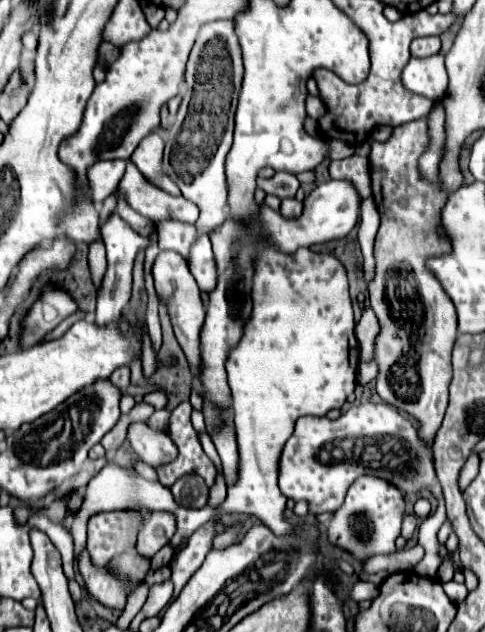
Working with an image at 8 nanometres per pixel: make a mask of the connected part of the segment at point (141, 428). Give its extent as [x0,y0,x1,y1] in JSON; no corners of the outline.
[126,423,178,469]

